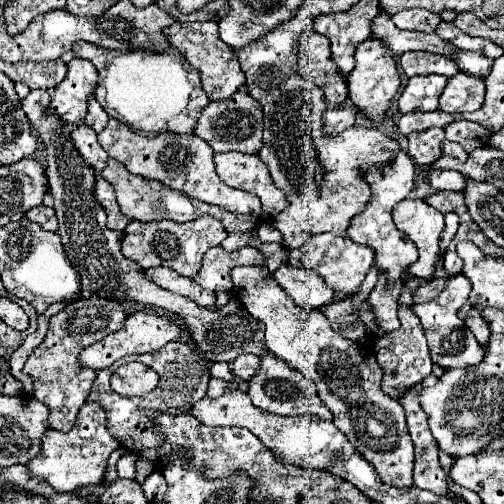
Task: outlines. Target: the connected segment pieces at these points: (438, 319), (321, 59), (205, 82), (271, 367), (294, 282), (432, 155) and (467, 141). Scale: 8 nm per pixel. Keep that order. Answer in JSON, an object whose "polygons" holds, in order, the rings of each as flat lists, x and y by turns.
{"polygons":[[[464,274,452,276,448,278,446,288,432,298,430,302,422,302,422,304,414,304,414,312,422,322,424,334,428,338,428,346,430,346,430,354,432,354,432,362,442,366,444,370,452,370,452,368,468,368,474,366,482,360,484,356,484,348,482,344,478,344,476,336,470,332,470,328,466,328,466,324,462,324,462,320,458,318,458,308,466,302,470,294,470,282]],[[310,26,300,36,300,44,300,74,322,86,326,102,332,108,338,108,348,96,348,86,342,80,336,64,330,60,330,44,326,36,314,32]],[[212,20,210,22,188,22,188,24,174,22,166,26,166,38,176,50,184,54,190,66,200,70,202,88,210,100,226,100,244,86,244,72,238,64,238,58,234,56,234,50,220,40,216,22]],[[274,354,262,356,262,366,260,370,254,374,254,378,250,380,250,388,248,388,248,396,252,400,254,406,278,414,278,416,304,416,304,414,316,414,322,420,332,420,332,412,326,408,326,404,320,400,318,396,318,388,314,388,314,384,310,384,310,380,306,380,302,376,302,372,292,370,284,360,276,358]],[[282,264,274,272,274,278,300,306,320,308,324,304,330,304,334,298,334,290,328,288,314,270]],[[442,128,412,132,412,136,408,136,408,154,418,166,432,164,442,156,442,140,444,140]],[[466,120,452,122,444,130,446,130,446,138,458,142,466,152,472,152,474,148,486,144,490,138,490,130,482,128,476,122,466,122]]]}

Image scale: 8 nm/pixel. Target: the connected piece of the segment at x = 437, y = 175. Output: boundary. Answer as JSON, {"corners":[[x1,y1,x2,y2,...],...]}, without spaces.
{"corners":[[430,170,426,182,436,190,462,190,466,186,466,178,456,170]]}

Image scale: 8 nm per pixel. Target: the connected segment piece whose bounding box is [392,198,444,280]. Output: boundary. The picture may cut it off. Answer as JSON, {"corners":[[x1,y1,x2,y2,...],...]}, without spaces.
{"corners":[[406,198,394,206,392,220,396,222,396,228,402,230,418,248,420,256,408,268,410,274,430,280,440,258,438,236,444,228,444,216,424,200]]}

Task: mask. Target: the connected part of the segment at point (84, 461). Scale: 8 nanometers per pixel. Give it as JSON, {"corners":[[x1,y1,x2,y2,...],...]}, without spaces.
{"corners":[[86,402,80,408,76,424,70,432,48,430,42,436,42,450,28,462,28,468,32,476,46,478,56,492,74,492,80,486,102,482,108,458,118,446,120,444,106,430,104,408,96,402]]}

